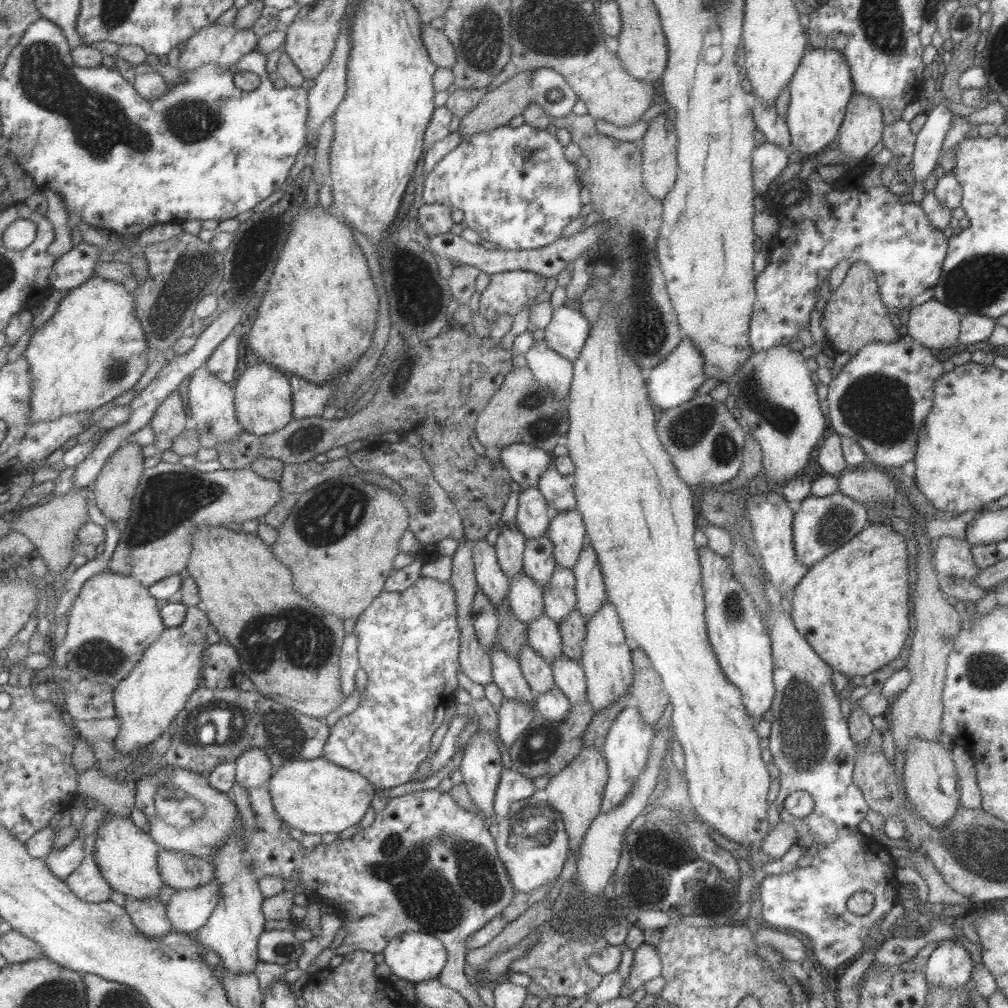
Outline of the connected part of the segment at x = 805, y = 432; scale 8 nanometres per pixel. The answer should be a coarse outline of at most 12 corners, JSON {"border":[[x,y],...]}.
{"border":[[753,352],[725,381],[769,484],[828,433],[806,359]]}

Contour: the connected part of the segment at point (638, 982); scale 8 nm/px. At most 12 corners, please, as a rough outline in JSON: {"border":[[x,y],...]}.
{"border":[[642,942],[633,950],[620,996],[628,996],[660,976],[656,946]]}

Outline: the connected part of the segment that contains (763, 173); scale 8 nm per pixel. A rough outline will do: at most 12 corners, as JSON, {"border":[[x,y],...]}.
{"border":[[764,142],[752,152],[755,196],[785,168],[788,152]]}

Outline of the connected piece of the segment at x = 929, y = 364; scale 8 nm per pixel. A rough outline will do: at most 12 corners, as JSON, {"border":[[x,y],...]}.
{"border":[[907,334],[827,385],[831,429],[874,466],[914,457],[943,374]]}

